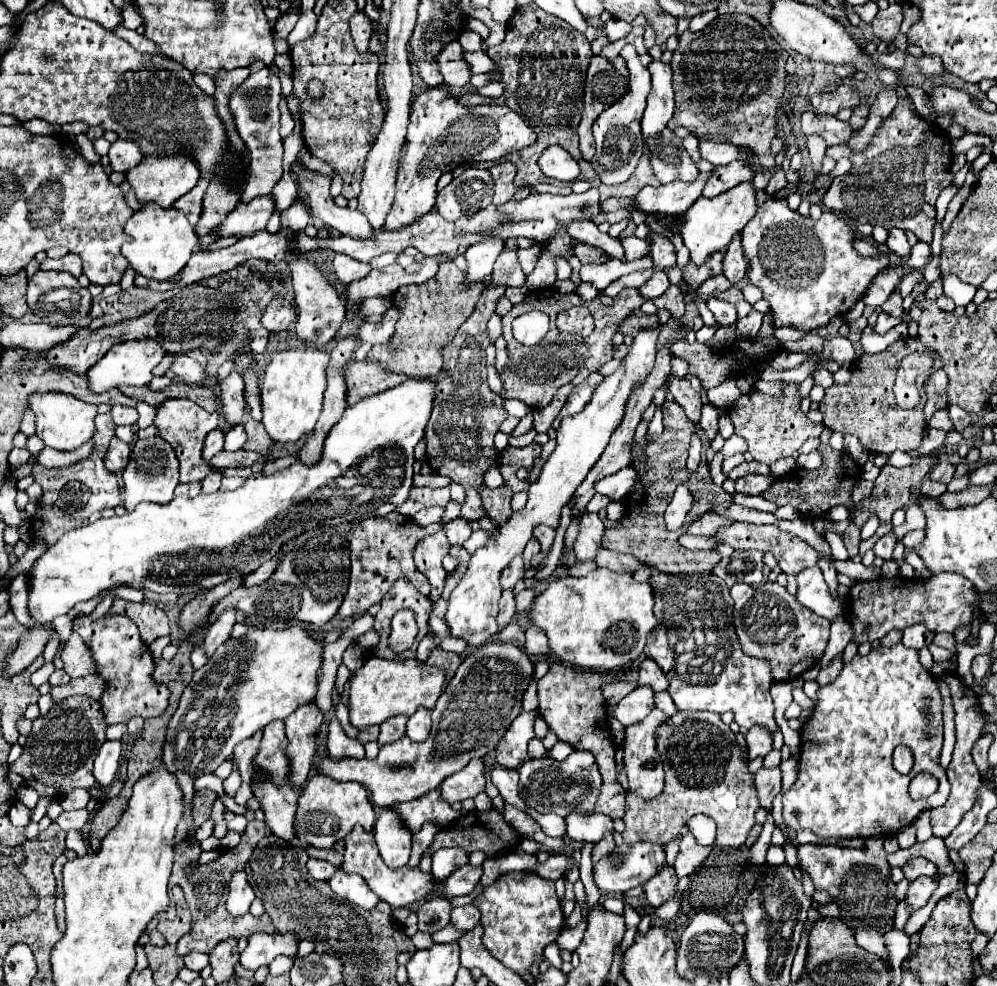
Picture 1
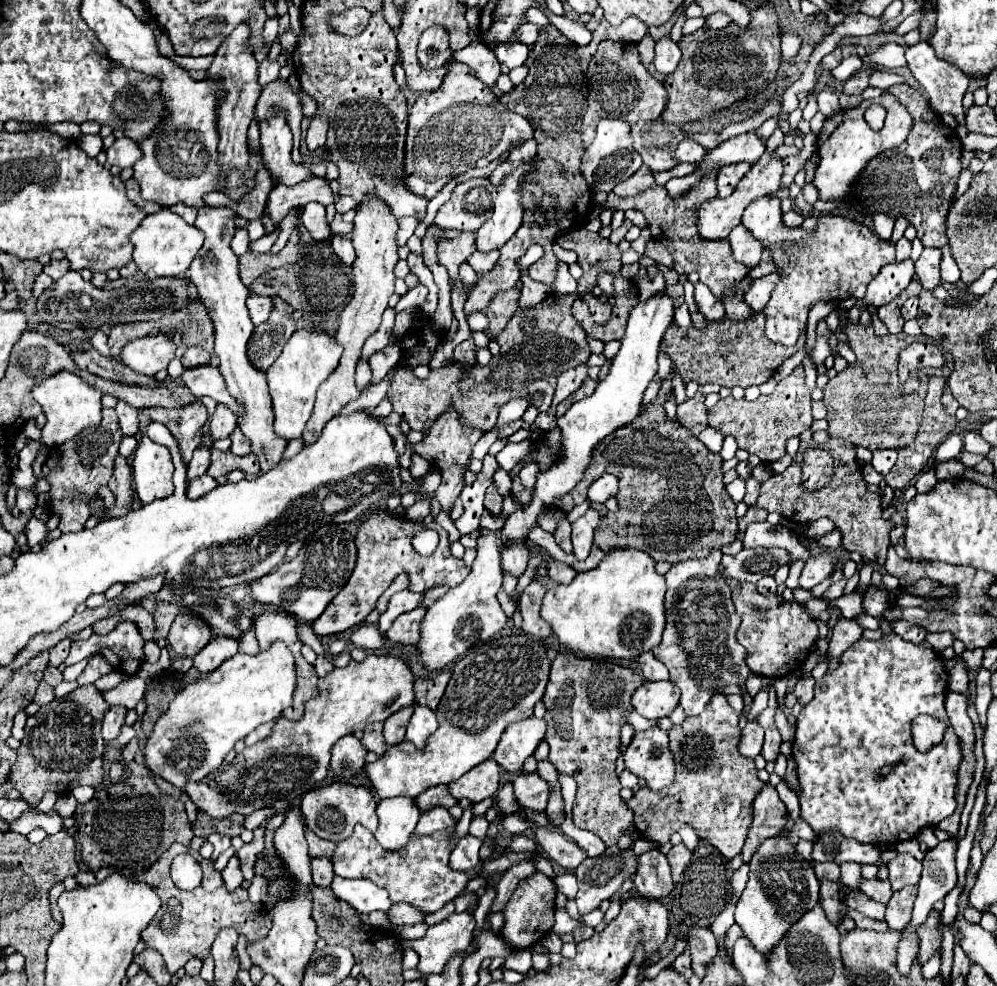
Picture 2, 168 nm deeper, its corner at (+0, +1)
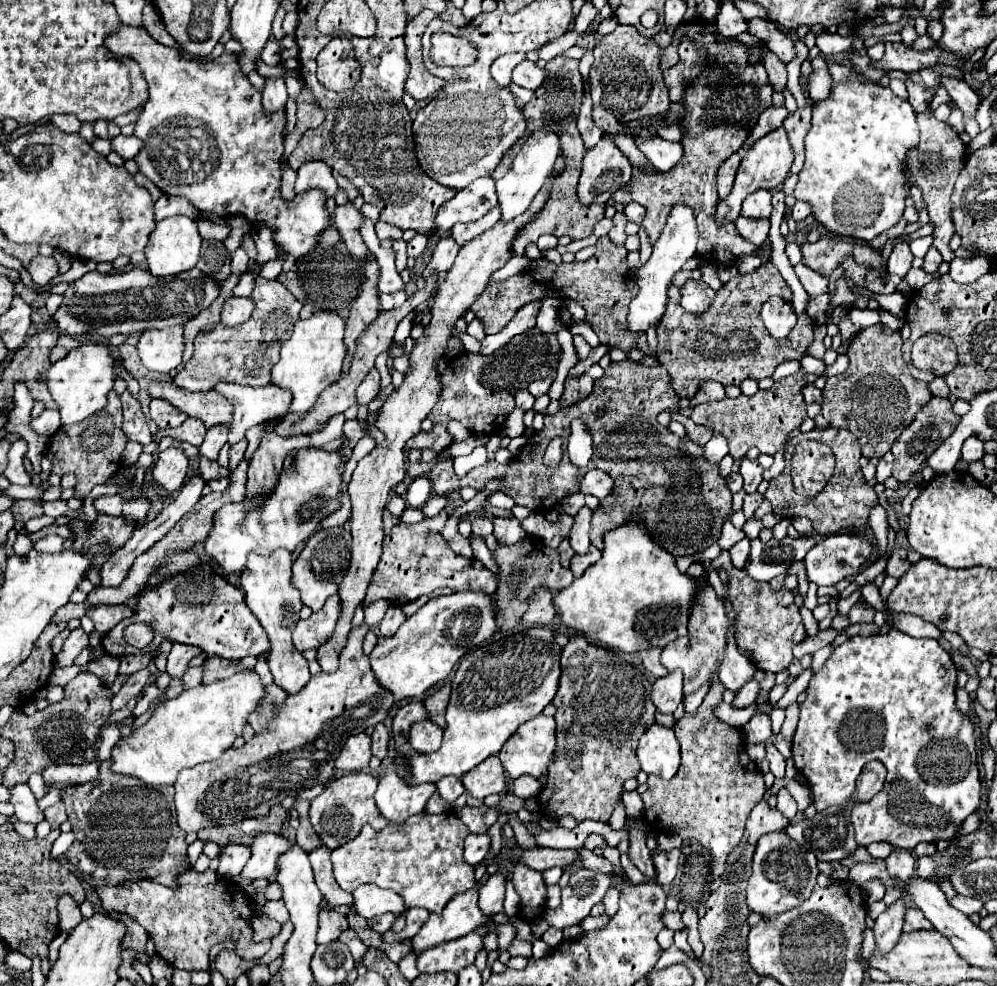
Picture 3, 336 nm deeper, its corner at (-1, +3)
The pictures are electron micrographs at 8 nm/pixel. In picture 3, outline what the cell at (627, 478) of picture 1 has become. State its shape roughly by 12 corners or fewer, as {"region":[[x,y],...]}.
{"region":[[589,470],[583,476],[581,492],[607,498],[613,480],[603,470]]}

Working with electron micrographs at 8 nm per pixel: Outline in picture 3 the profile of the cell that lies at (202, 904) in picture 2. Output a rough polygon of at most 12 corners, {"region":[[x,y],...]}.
{"region":[[213,870],[175,888],[145,878],[99,886],[105,912],[135,918],[155,954],[207,970],[211,946],[261,958],[253,900]]}

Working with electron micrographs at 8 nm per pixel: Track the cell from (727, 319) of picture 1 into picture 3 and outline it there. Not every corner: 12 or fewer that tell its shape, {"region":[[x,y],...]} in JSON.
{"region":[[703,280],[681,286],[681,306],[701,314],[715,300],[715,292]]}

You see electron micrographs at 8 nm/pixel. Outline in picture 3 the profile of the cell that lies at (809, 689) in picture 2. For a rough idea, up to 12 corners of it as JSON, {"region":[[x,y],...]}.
{"region":[[825,646],[813,654],[813,674],[823,668],[833,648]]}

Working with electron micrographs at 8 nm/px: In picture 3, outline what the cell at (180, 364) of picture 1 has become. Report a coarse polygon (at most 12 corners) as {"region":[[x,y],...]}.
{"region":[[217,382],[233,412],[230,446],[267,418],[285,416],[291,394],[273,384]]}

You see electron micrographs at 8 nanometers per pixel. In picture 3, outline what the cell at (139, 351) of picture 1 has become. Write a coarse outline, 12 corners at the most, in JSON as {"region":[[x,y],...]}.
{"region":[[183,326],[147,330],[137,344],[143,366],[181,364]]}

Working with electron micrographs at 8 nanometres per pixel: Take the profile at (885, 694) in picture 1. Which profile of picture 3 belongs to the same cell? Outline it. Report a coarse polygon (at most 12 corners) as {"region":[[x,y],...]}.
{"region":[[919,616],[837,646],[791,742],[817,812],[861,768],[859,846],[953,838],[977,810],[957,668]]}

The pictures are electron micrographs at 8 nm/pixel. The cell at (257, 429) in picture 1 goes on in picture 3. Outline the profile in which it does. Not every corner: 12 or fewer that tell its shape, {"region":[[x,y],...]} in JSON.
{"region":[[247,440],[237,442],[229,450],[229,468],[237,468],[243,460]]}

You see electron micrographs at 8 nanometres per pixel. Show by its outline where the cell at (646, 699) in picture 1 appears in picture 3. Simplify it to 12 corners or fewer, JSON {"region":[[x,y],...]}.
{"region":[[683,674],[657,678],[651,700],[673,714],[683,698]]}

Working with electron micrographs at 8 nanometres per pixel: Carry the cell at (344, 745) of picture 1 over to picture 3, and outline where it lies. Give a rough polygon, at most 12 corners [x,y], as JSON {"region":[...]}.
{"region":[[347,738],[335,768],[361,772],[371,760],[371,738]]}

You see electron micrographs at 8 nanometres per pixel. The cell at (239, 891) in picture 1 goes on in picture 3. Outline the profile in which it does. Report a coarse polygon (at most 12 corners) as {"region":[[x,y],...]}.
{"region":[[229,844],[217,874],[235,880],[251,856],[249,846]]}

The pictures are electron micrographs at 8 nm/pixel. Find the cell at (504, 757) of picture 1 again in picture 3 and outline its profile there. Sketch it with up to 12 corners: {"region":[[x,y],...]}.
{"region":[[527,720],[499,760],[511,778],[539,778],[555,750],[555,720]]}

